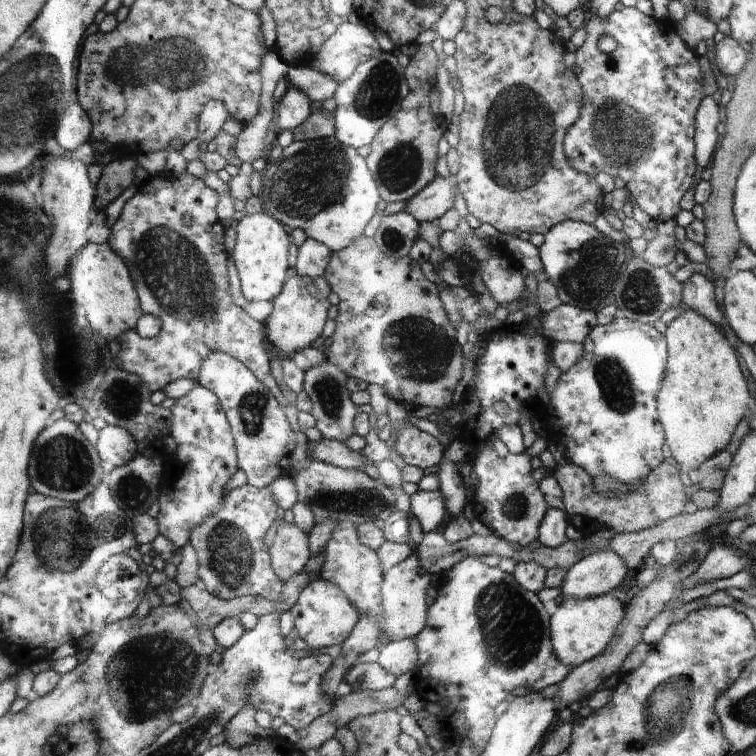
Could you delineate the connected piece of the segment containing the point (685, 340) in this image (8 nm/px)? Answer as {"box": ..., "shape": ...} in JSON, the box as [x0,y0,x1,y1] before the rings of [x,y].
{"box":[657,308,751,472],"shape":[[[685,308],[683,314],[679,314],[675,320],[667,324],[667,330],[663,334],[669,346],[669,358],[667,358],[669,362],[667,362],[667,374],[657,392],[657,416],[665,432],[665,440],[669,444],[673,460],[683,466],[681,472],[695,470],[707,460],[711,460],[715,454],[719,454],[729,442],[735,424],[747,412],[747,404],[751,402],[747,396],[745,380],[739,370],[739,360],[717,328],[719,326],[713,326],[707,318],[699,316],[695,310]]]}

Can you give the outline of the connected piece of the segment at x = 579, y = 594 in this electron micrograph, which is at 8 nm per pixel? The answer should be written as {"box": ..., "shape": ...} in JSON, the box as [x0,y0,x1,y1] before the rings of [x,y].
{"box":[561,550,627,598],"shape":[[[595,550],[577,560],[565,576],[561,598],[597,598],[617,588],[627,574],[627,564],[611,550]]]}

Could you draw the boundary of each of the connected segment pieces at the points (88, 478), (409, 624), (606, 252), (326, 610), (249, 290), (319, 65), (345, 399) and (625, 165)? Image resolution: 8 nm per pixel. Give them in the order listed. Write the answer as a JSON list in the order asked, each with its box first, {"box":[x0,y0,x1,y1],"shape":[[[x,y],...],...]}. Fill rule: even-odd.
[{"box":[29,418,107,504],"shape":[[[65,418],[47,426],[33,444],[33,458],[29,466],[33,490],[49,498],[63,500],[67,504],[83,504],[101,486],[107,484],[107,472],[103,472],[103,458],[95,444],[91,444],[75,422]]]},{"box":[381,554,431,640],"shape":[[[411,554],[403,562],[395,564],[385,572],[385,586],[381,588],[383,596],[383,608],[385,608],[385,624],[383,632],[387,638],[393,640],[415,640],[415,636],[423,630],[425,626],[425,592],[431,582],[431,574],[421,566],[421,560]]]},{"box":[539,220,625,312],"shape":[[[565,220],[553,226],[543,234],[543,244],[539,246],[539,258],[543,266],[543,274],[553,282],[561,304],[569,304],[573,308],[595,312],[595,306],[611,294],[611,284],[625,260],[623,246],[601,232],[597,232],[591,224]]]},{"box":[291,578,361,652],"shape":[[[323,578],[311,580],[311,584],[303,590],[297,604],[293,606],[291,614],[295,618],[295,628],[299,630],[299,636],[307,642],[307,650],[315,650],[315,652],[321,648],[329,648],[333,644],[343,646],[345,640],[349,640],[349,636],[361,622],[361,614],[357,606],[351,604],[349,596],[337,584]]]},{"box":[233,214,291,302],"shape":[[[253,214],[245,216],[241,222],[237,222],[237,244],[233,252],[233,260],[239,272],[241,290],[247,302],[259,302],[259,300],[271,300],[275,302],[277,296],[285,290],[285,276],[289,270],[289,246],[291,246],[291,234],[287,234],[277,218],[271,214]]]},{"box":[315,22,383,82],"shape":[[[351,22],[341,24],[341,28],[329,38],[319,54],[315,54],[315,68],[325,76],[331,76],[335,82],[349,80],[357,66],[369,62],[379,56],[383,50],[375,38],[375,30],[371,32],[363,24],[355,26]]]},{"box":[305,360,361,442],"shape":[[[325,360],[321,366],[311,368],[305,374],[305,390],[309,392],[313,404],[315,404],[315,418],[317,418],[317,430],[323,434],[325,440],[341,440],[341,442],[349,442],[351,436],[357,434],[357,416],[361,414],[357,410],[357,404],[353,402],[353,394],[349,394],[347,390],[347,376],[345,372],[341,372],[337,368],[337,364]]]},{"box":[565,8,703,228],"shape":[[[635,8],[609,12],[605,18],[589,14],[583,28],[587,38],[575,50],[573,72],[581,82],[585,102],[581,106],[581,118],[569,128],[569,136],[565,136],[565,156],[569,156],[569,164],[573,164],[577,172],[595,176],[599,168],[599,172],[603,170],[613,178],[619,176],[633,206],[639,206],[641,212],[663,228],[663,224],[679,212],[677,202],[693,184],[693,114],[703,100],[697,58],[677,36],[673,20],[655,20],[653,16],[643,16]],[[601,34],[609,34],[617,42],[617,48],[607,56],[599,54],[595,48]]]}]

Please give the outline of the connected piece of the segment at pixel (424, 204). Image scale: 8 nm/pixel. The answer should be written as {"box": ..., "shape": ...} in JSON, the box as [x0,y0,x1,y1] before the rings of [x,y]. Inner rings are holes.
{"box":[405,176,461,224],"shape":[[[437,176],[429,182],[421,192],[417,192],[409,202],[405,202],[405,212],[413,216],[413,220],[427,224],[437,222],[447,210],[453,208],[455,196],[461,194],[457,188],[455,176]]]}

